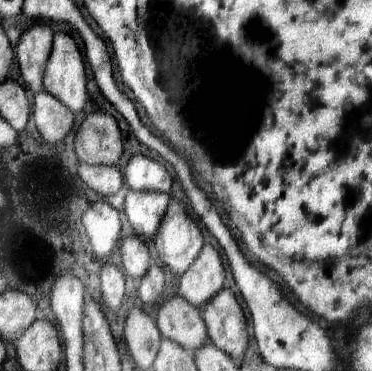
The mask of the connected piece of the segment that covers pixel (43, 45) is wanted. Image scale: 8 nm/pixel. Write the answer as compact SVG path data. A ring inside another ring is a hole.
M38 22L29 23L18 40L16 60L22 78L34 94L43 90L42 75L51 48L52 30L48 26L40 26Z

